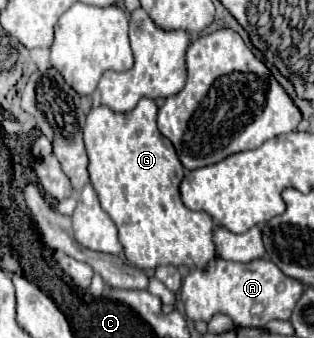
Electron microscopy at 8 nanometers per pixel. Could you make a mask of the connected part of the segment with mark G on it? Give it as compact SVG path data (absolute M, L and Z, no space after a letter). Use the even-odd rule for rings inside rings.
M142 98L132 112L116 114L106 106L92 108L86 116L84 142L88 150L88 172L94 190L98 192L102 208L118 226L120 242L124 246L126 260L140 270L154 270L158 266L188 266L204 270L212 258L216 258L216 246L212 240L214 220L204 212L188 210L180 200L180 182L184 178L184 166L168 138L156 128L156 104L150 98Z

